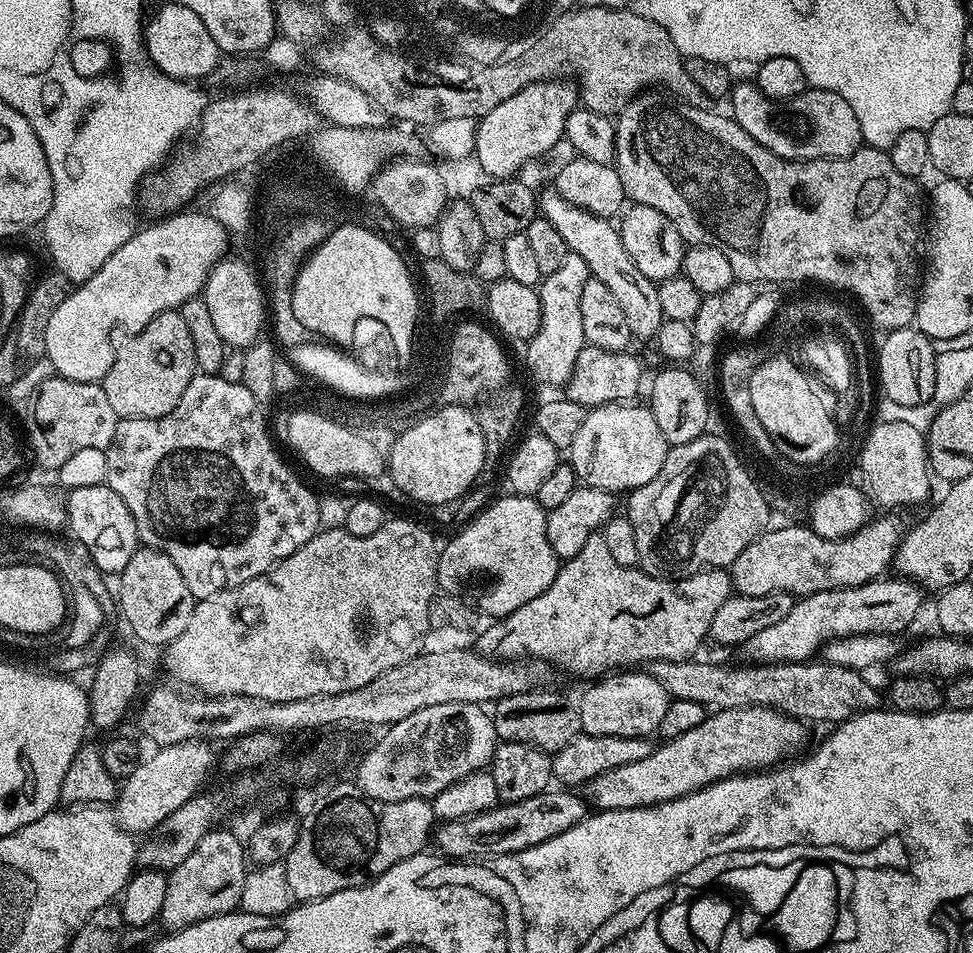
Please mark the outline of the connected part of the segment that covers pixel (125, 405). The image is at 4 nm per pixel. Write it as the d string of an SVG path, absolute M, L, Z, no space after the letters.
M179 310L158 314L141 332L133 332L124 339L128 340L115 345L112 365L102 381L114 414L122 420L157 420L170 414L198 372L194 342L182 314Z

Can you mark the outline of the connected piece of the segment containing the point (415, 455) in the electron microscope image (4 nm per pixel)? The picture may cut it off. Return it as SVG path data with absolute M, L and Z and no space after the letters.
M461 404L446 405L422 417L409 426L404 439L386 452L387 475L397 484L400 493L429 506L461 499L463 492L484 471L482 426L478 426L472 411Z

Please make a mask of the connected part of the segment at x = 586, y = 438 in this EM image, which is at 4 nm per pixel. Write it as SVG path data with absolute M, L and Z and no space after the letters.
M636 402L603 404L601 408L591 409L582 422L582 430L578 430L570 449L570 463L581 485L601 488L613 494L627 494L638 486L646 486L646 482L656 477L658 470L662 470L662 462L666 462L669 447L668 439L662 430L658 430L658 422L654 422L651 407L639 408Z

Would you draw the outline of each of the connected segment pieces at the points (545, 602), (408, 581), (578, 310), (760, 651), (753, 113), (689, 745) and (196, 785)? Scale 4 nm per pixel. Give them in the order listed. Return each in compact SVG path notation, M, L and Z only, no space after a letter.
M597 534L586 538L586 546L582 546L578 555L561 563L554 582L550 582L550 590L538 594L538 598L530 598L530 602L526 602L526 606L518 606L518 610L514 610L514 614L489 623L492 625L480 636L478 652L481 656L488 657L489 660L522 660L525 658L545 660L547 664L555 666L559 671L561 668L562 671L569 672L572 676L592 676L588 678L596 678L601 674L611 673L613 670L628 670L633 666L647 666L655 660L687 660L699 653L696 651L699 650L703 640L709 639L708 631L710 622L714 622L714 614L721 608L722 602L726 602L733 595L732 574L728 568L705 568L704 571L695 572L693 576L688 576L684 580L663 580L657 576L646 574L639 566L635 568L618 566L618 562L614 562L614 557L610 555L610 549L606 546L606 538Z
M385 519L382 530L374 530L374 534L365 536L350 534L344 527L321 530L314 538L310 538L310 542L306 542L306 546L294 550L294 554L290 554L285 560L279 560L273 568L260 576L242 582L237 588L227 588L210 598L197 600L190 614L190 622L186 622L186 630L182 630L182 634L163 649L164 668L177 680L177 685L205 696L245 696L266 702L294 702L298 698L314 698L314 694L342 694L346 690L358 690L358 686L374 682L378 674L386 674L386 670L402 666L402 662L406 662L411 656L420 655L425 647L424 639L430 635L430 602L438 594L436 571L439 557L440 548L435 538L422 525L415 524L412 520Z
M569 252L562 258L562 266L549 276L543 277L539 285L542 322L538 330L527 341L528 364L532 372L544 384L567 385L574 370L578 354L586 346L582 334L582 289L586 287L590 273L586 261L576 252Z
M888 579L870 580L858 586L822 590L799 597L793 603L790 614L782 618L782 622L766 626L766 630L754 634L754 638L750 638L742 646L742 652L745 652L752 662L793 664L811 661L823 645L837 640L840 636L901 634L900 632L906 631L915 622L916 615L924 604L925 593L919 584L914 584L911 580Z
M736 82L733 83L730 93L731 100L730 115L736 124L742 126L742 130L746 130L746 134L750 134L754 142L762 142L766 150L787 160L833 160L854 154L857 148L861 147L862 137L854 109L850 107L850 102L846 102L846 98L830 90L809 87L789 100L775 100L762 94L762 90L758 90L755 82L748 82L748 84Z
M772 708L712 712L705 715L704 721L694 726L694 730L653 747L642 762L614 766L614 770L590 778L590 782L583 785L582 795L600 812L649 808L652 804L677 800L728 776L772 770L799 757L809 747L808 728L805 721L795 720Z
M191 740L165 748L157 747L149 760L141 759L136 768L123 781L114 801L116 820L133 834L151 833L178 806L190 802L190 798L205 787L204 779L216 764L216 752L207 740Z

